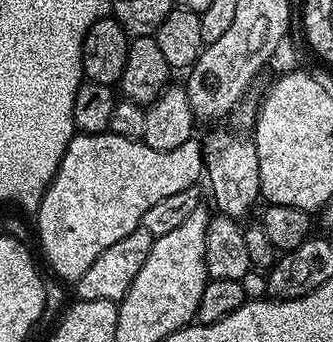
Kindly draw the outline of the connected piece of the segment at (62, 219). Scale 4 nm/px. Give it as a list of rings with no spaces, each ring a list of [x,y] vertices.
[[[110,130],[106,132],[85,132],[76,134],[69,142],[65,154],[59,163],[59,169],[51,185],[45,190],[37,211],[34,213],[35,224],[39,227],[39,244],[43,247],[43,256],[47,264],[63,280],[78,280],[93,262],[113,242],[121,242],[125,234],[140,227],[145,210],[162,202],[180,190],[196,187],[205,172],[203,146],[198,139],[192,138],[181,142],[177,150],[153,150],[153,146],[142,140],[121,138]]]

